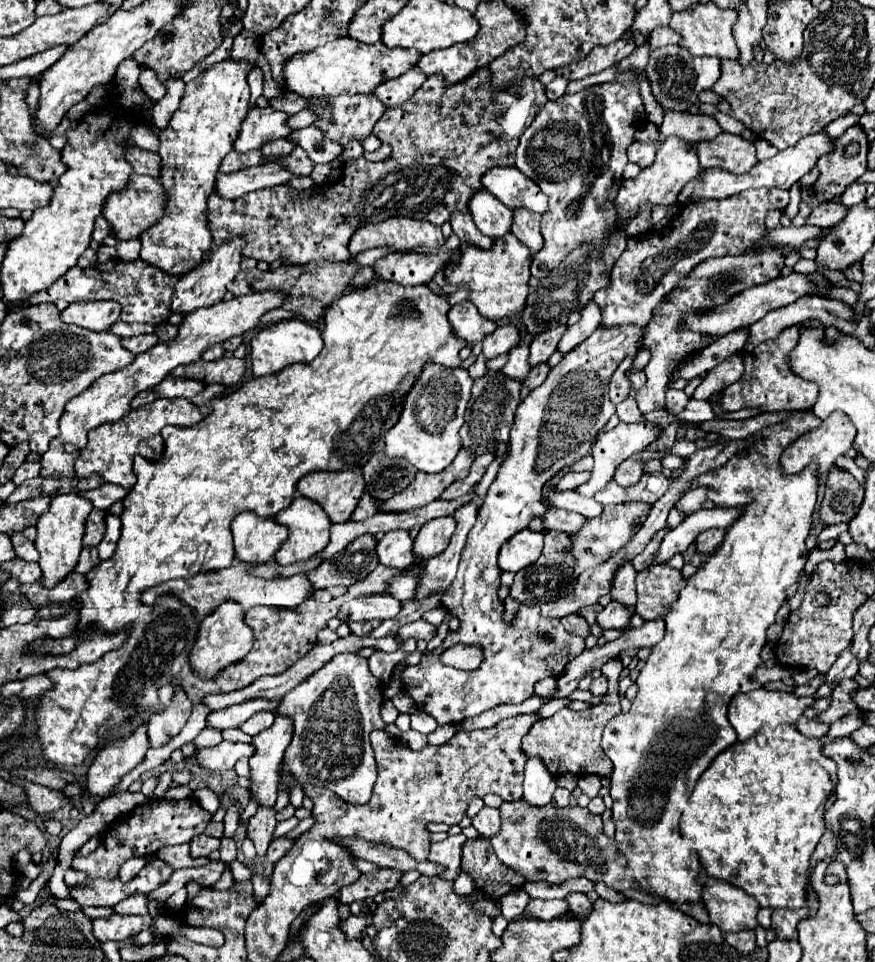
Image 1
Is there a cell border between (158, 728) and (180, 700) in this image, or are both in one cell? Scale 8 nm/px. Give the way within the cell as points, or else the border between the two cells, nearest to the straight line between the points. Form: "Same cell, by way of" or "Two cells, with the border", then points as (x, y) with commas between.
Same cell, by way of (169, 714)

